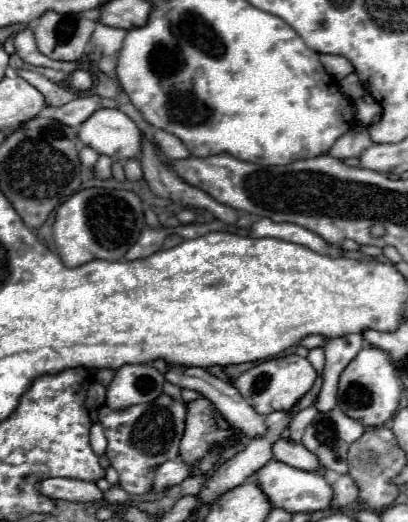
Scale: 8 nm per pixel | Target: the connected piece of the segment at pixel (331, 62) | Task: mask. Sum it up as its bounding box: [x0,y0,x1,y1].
[320,54,354,81]

